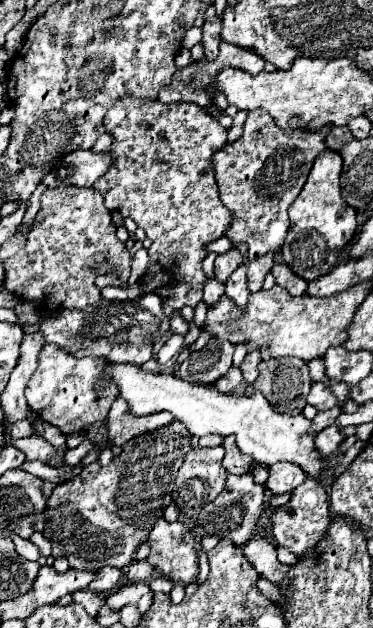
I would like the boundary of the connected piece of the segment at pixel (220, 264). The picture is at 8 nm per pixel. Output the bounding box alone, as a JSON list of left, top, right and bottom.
[214,248,242,282]

